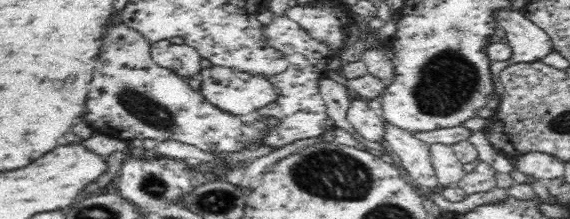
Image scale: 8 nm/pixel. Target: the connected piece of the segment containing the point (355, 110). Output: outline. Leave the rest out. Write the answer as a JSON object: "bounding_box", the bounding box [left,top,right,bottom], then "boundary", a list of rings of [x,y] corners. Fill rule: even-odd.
{"bounding_box":[347,97,385,143],"boundary":[[[361,97],[351,102],[347,112],[347,121],[367,141],[377,143],[384,138],[385,121],[381,118],[380,112],[371,110],[367,100]]]}

